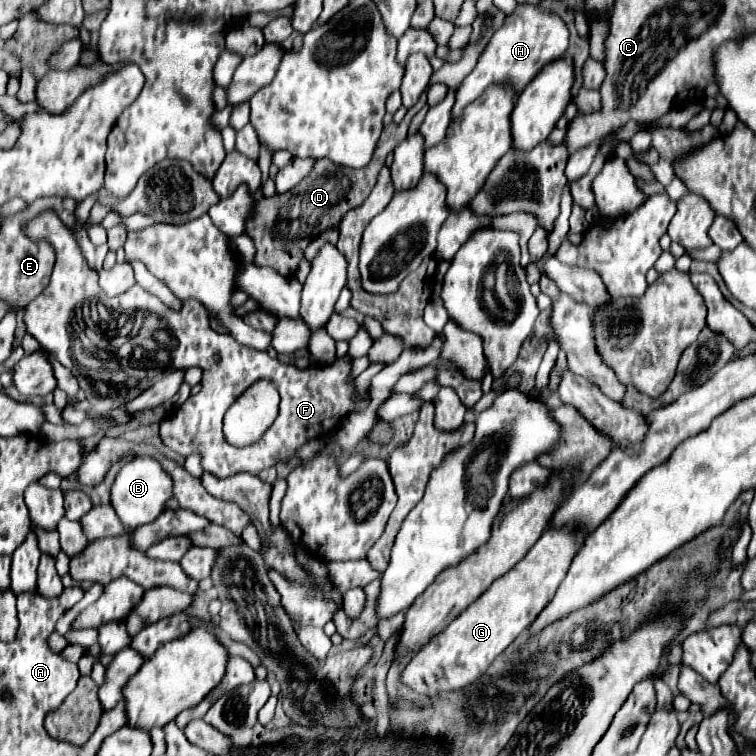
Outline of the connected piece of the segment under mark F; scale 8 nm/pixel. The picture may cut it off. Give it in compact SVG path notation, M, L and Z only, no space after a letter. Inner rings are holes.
M154 299L150 311L156 311L168 323L168 331L172 333L172 341L176 345L172 347L172 351L168 351L168 357L174 357L174 367L200 367L204 371L202 391L184 401L184 407L180 405L166 419L162 419L160 437L182 457L200 455L202 469L216 477L236 475L240 471L258 475L260 471L280 461L288 463L292 457L296 457L296 451L306 441L330 433L350 413L358 413L370 405L370 389L364 393L364 397L358 397L352 379L350 355L338 357L332 365L314 363L306 369L300 369L294 365L282 365L266 351L244 347L236 343L230 335L220 335L218 331L214 331L210 327L208 309L200 301L186 299L180 311L172 311L164 307L158 299ZM262 377L272 379L278 387L280 404L276 421L274 425L270 425L260 441L242 449L232 447L222 435L224 413L236 401L236 397L240 397L252 383Z

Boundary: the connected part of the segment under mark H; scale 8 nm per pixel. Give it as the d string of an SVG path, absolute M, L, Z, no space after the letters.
M518 5L514 13L506 15L504 25L492 35L490 43L482 51L476 67L456 89L456 105L452 109L452 119L458 119L468 103L478 99L490 85L508 85L514 89L516 97L524 87L542 71L544 65L564 57L568 47L568 29L558 15L540 11L536 5Z

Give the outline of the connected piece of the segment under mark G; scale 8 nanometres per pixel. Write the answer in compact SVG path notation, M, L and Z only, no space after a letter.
M556 529L556 531L544 531L542 537L534 543L534 547L526 553L522 561L518 561L506 575L498 577L488 591L484 591L468 609L464 609L440 635L436 635L428 645L424 645L412 659L410 663L402 669L400 673L400 683L406 685L410 691L418 695L440 695L440 693L450 693L450 691L460 691L462 687L474 683L484 671L490 667L490 663L524 631L528 625L536 619L536 615L548 605L552 595L556 593L558 585L562 583L568 565L572 561L572 555L580 549L580 543L584 541L586 533L578 531L572 533L568 529Z

